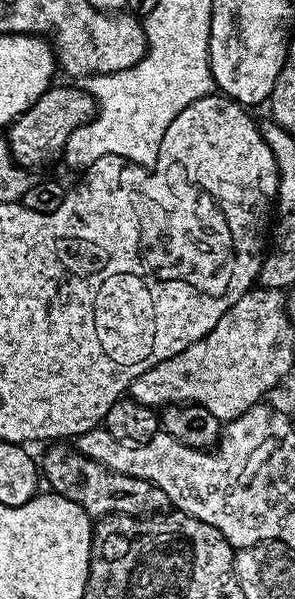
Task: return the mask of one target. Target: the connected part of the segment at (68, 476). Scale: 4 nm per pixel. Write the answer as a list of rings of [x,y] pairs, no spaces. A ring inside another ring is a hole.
[[[52,443],[47,446],[42,457],[42,477],[47,488],[57,493],[59,497],[70,499],[78,503],[93,519],[111,517],[114,513],[121,513],[127,517],[147,517],[165,512],[170,502],[166,491],[151,485],[146,479],[138,479],[121,473],[111,473],[106,467],[94,463],[86,455],[68,449],[64,443]]]

